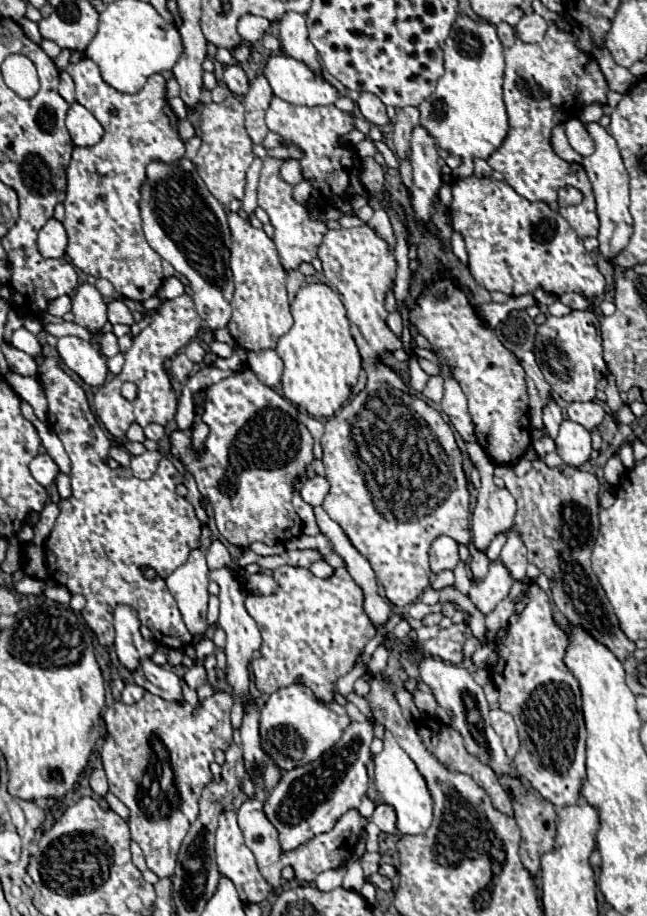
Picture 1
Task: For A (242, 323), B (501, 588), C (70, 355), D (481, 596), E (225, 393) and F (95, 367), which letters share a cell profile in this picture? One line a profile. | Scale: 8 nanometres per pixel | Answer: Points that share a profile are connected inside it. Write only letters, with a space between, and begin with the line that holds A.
A
B D
C F
E

